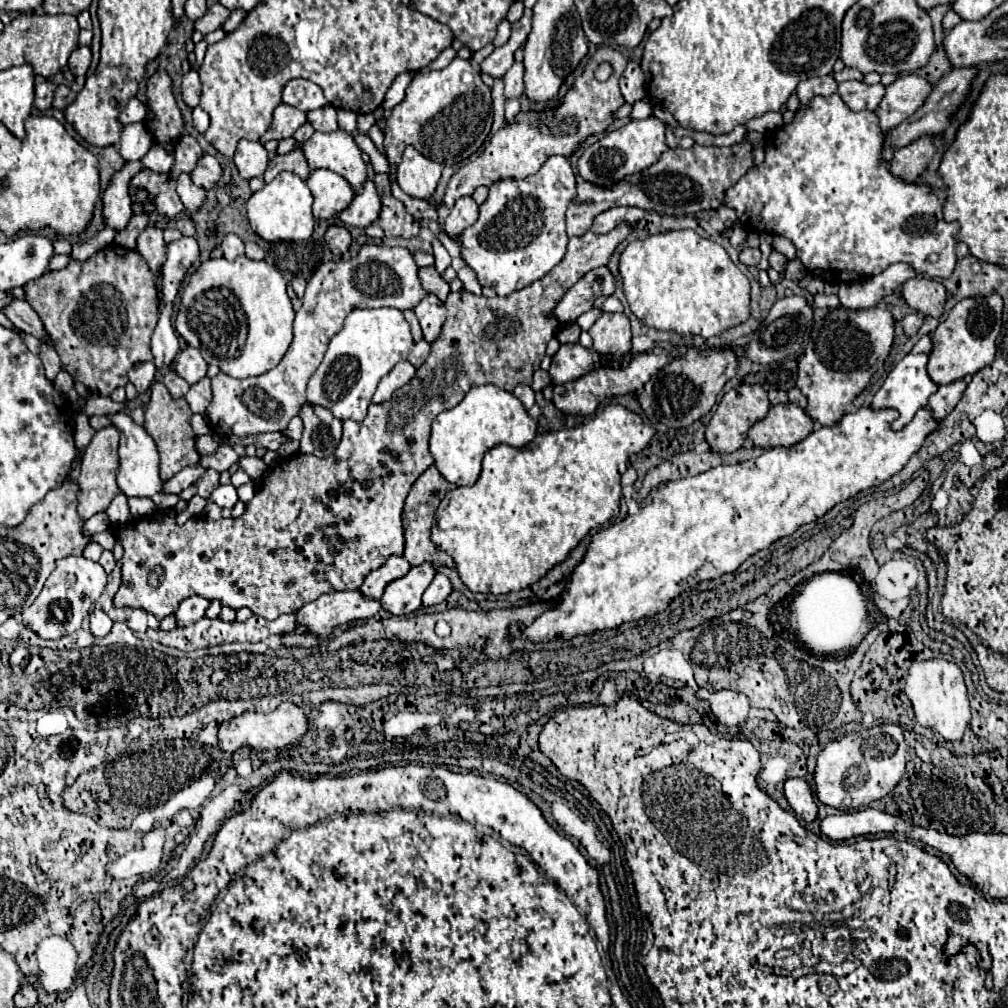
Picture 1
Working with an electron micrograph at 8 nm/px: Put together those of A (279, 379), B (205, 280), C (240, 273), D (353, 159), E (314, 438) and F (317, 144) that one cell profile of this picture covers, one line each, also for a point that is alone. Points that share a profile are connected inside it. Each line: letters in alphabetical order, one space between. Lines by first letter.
A
B C
D F
E

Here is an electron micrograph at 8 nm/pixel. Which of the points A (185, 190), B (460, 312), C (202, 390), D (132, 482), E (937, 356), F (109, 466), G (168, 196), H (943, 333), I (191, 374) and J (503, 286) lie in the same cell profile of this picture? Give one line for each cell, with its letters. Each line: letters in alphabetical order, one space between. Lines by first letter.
A
B
C
D
E H
F
G
I
J

